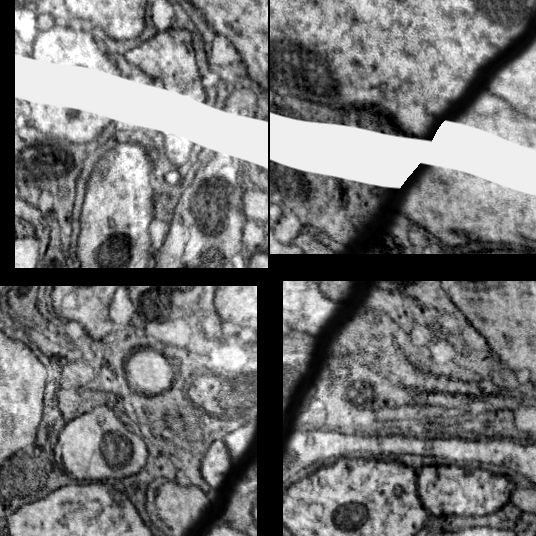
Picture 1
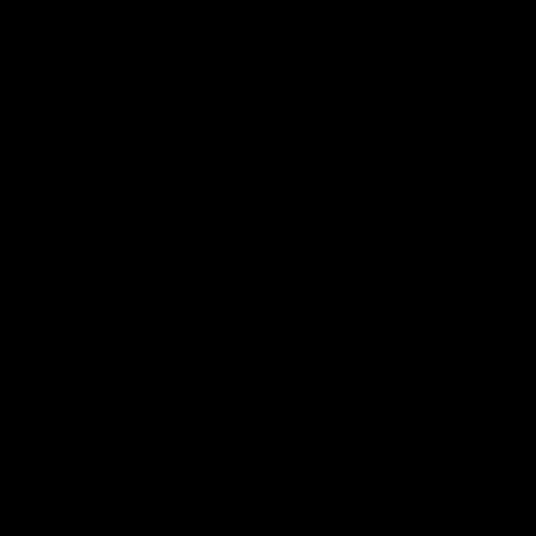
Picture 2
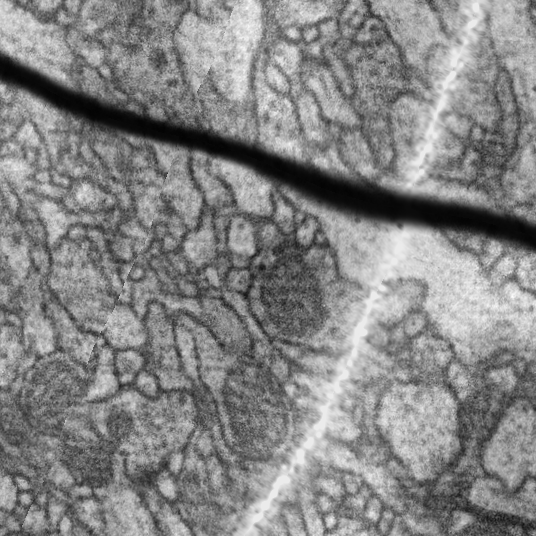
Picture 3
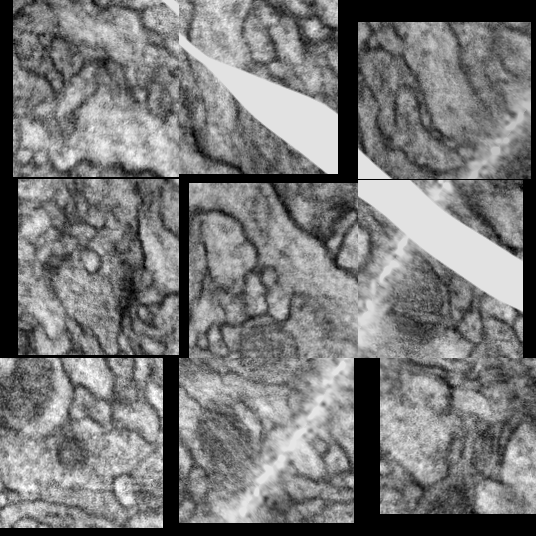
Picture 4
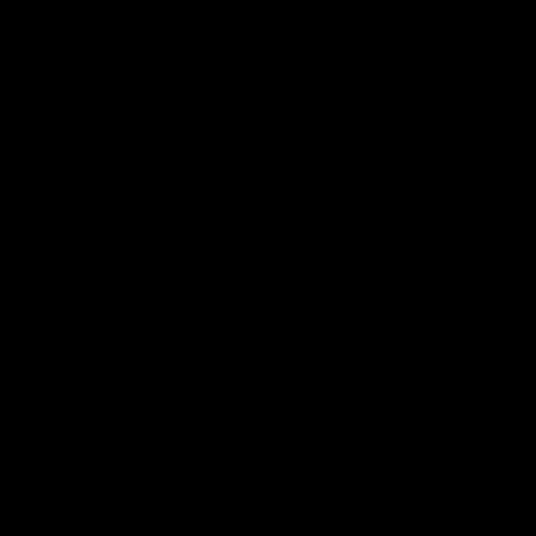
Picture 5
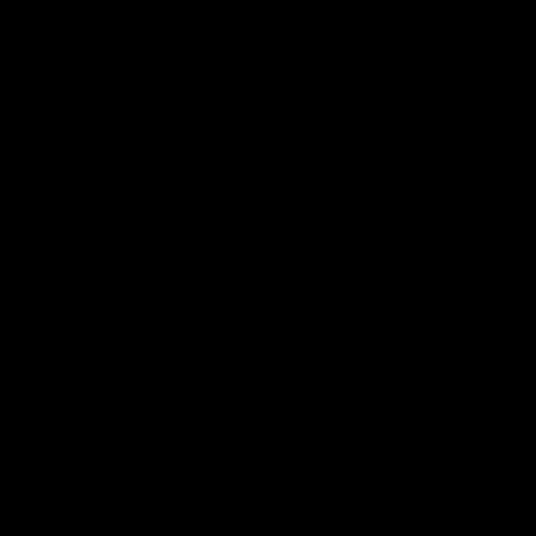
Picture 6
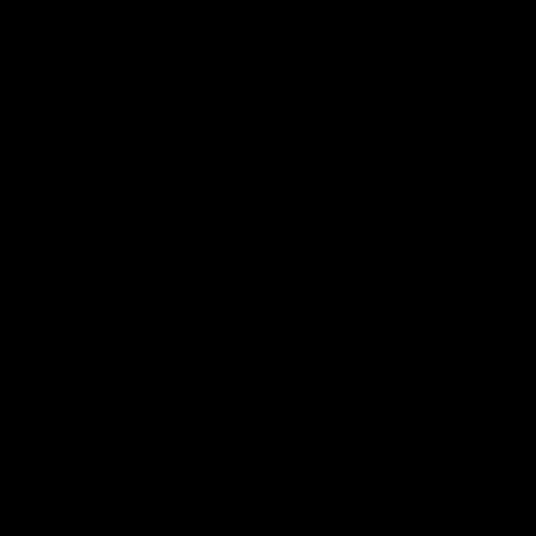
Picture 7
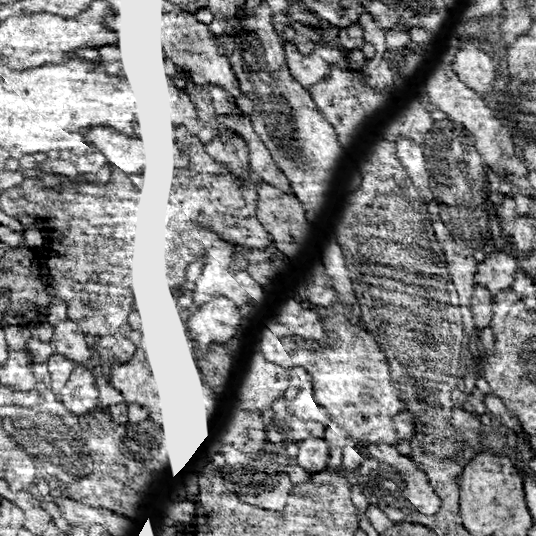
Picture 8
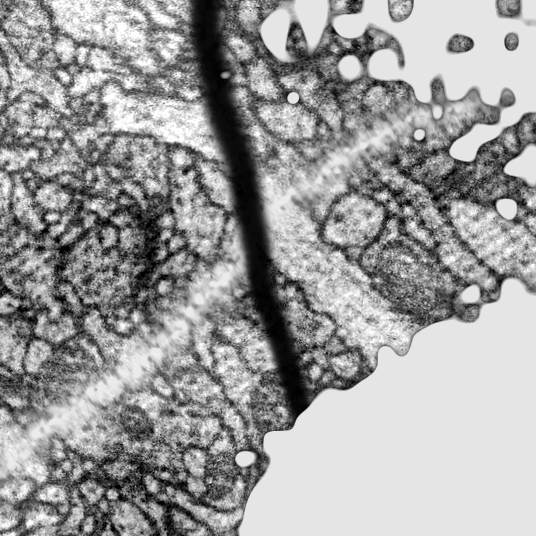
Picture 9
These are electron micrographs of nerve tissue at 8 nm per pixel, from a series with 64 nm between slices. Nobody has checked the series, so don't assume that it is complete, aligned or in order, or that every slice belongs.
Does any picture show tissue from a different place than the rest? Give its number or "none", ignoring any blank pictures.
1

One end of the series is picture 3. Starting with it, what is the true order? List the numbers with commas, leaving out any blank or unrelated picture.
3, 9, 4, 8

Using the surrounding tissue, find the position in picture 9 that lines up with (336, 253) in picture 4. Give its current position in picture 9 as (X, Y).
(322, 224)

